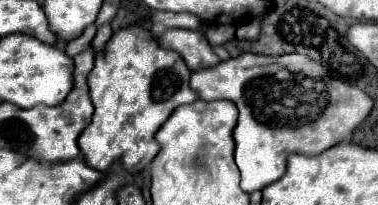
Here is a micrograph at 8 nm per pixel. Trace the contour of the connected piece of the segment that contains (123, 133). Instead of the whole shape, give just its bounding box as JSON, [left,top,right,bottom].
[79,26,197,172]

